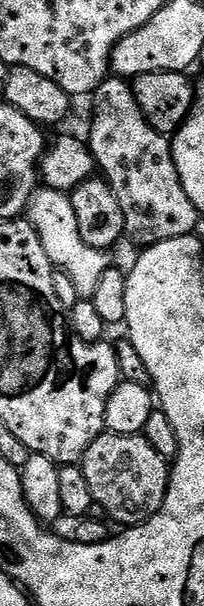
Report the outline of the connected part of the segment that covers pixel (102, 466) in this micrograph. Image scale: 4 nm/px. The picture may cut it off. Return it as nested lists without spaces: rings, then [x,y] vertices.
[[[109,430],[102,432],[88,446],[88,450],[82,456],[80,467],[84,474],[84,479],[88,481],[88,486],[92,490],[92,498],[96,504],[104,506],[108,510],[110,520],[118,526],[133,526],[142,524],[148,518],[152,518],[164,506],[164,498],[170,489],[170,470],[171,461],[165,460],[156,449],[153,448],[152,442],[144,435],[133,436],[132,434],[116,434]]]

